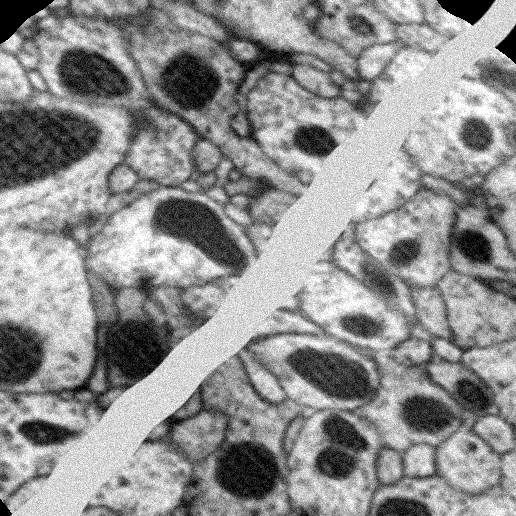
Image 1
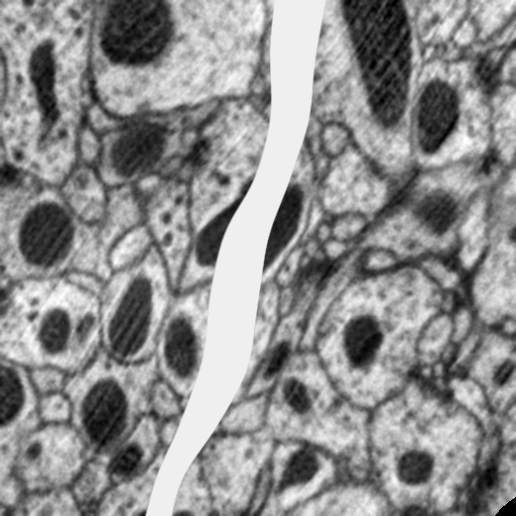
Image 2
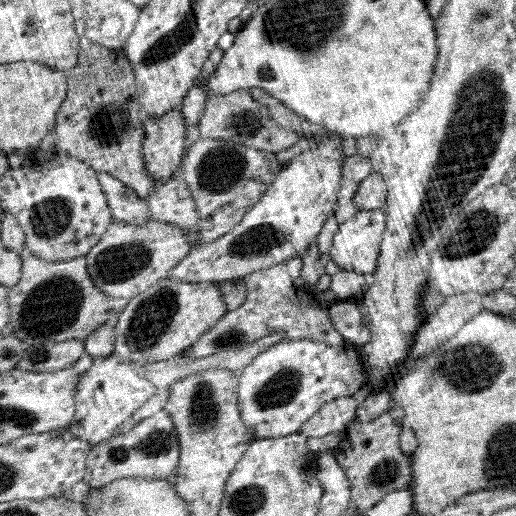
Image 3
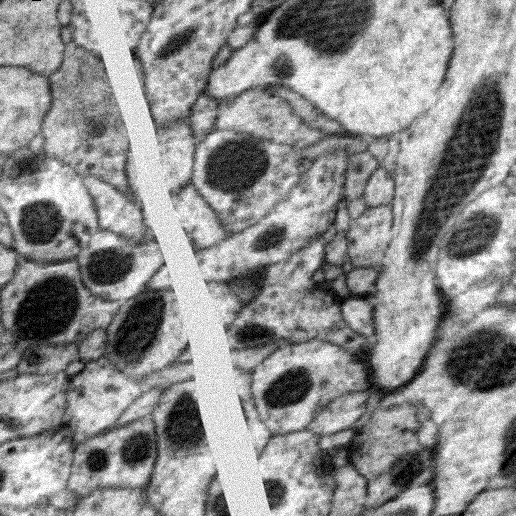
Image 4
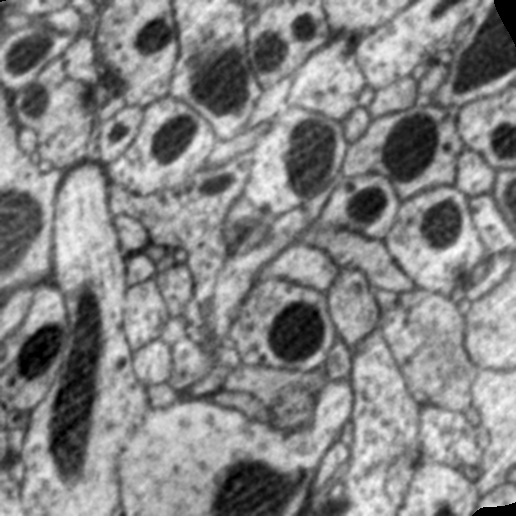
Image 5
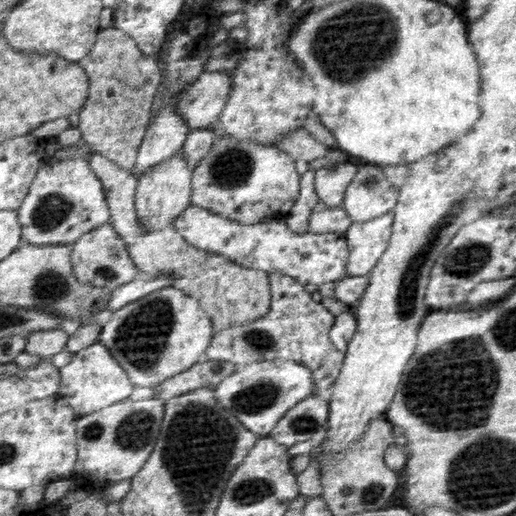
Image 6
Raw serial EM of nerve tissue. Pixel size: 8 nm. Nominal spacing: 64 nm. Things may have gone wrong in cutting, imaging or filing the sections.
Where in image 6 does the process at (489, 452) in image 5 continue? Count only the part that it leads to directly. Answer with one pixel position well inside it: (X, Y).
(62, 17)

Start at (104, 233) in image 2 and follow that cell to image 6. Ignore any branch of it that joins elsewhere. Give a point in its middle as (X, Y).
(123, 81)

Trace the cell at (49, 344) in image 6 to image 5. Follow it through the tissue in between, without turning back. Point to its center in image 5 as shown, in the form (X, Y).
(397, 95)

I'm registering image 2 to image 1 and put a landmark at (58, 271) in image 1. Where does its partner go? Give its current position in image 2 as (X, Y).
(220, 66)

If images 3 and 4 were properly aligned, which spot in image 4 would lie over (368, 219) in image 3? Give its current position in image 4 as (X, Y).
(380, 216)

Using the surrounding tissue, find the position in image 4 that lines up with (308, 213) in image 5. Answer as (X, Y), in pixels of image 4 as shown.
(156, 282)

